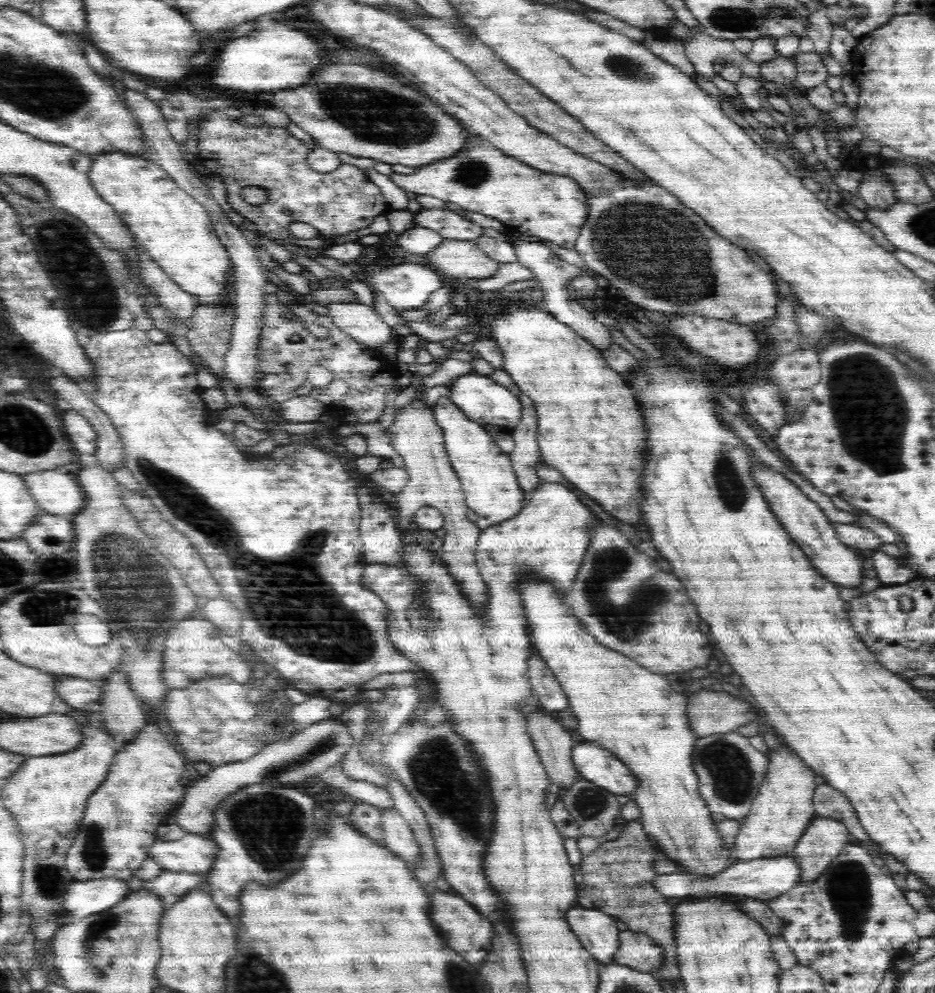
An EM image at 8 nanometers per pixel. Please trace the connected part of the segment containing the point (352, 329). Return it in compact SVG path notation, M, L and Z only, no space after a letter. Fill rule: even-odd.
M332 302L328 306L334 324L347 336L362 342L368 349L379 352L392 352L394 331L374 308L353 302Z

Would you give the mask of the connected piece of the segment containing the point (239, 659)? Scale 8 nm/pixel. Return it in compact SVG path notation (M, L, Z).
M200 613L182 619L169 630L168 638L165 640L162 669L164 682L168 684L169 689L188 688L206 676L230 676L242 685L253 681L250 663L239 652L226 646L225 641L218 636L219 631L213 622Z

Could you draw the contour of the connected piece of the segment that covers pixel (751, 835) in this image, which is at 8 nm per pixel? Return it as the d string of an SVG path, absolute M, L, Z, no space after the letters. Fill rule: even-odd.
M782 746L770 754L768 776L752 803L750 813L742 820L740 831L733 846L733 858L748 861L756 858L778 858L793 854L800 836L816 818L812 806L812 794L820 784L817 774L790 748Z

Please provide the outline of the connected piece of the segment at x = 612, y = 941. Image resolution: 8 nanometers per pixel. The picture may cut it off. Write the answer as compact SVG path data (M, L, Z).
M574 906L570 908L570 912L566 912L566 920L596 960L604 962L604 965L615 963L620 930L616 927L613 917L602 911Z

